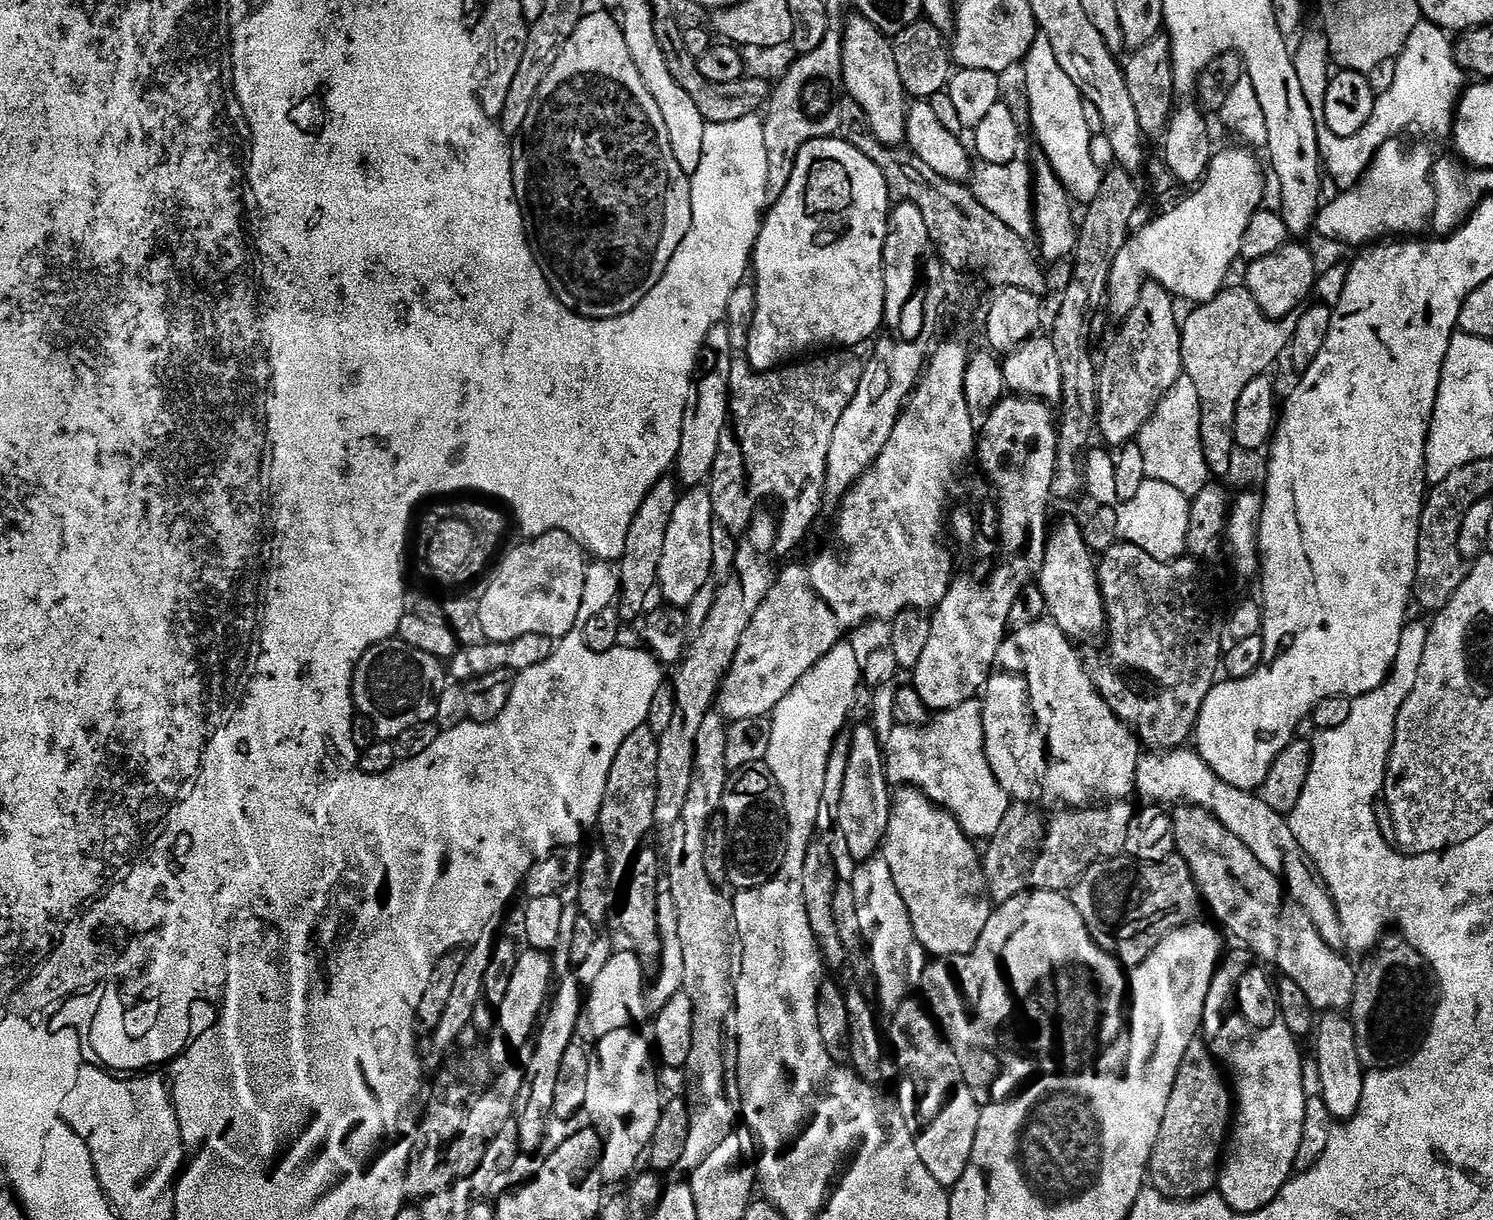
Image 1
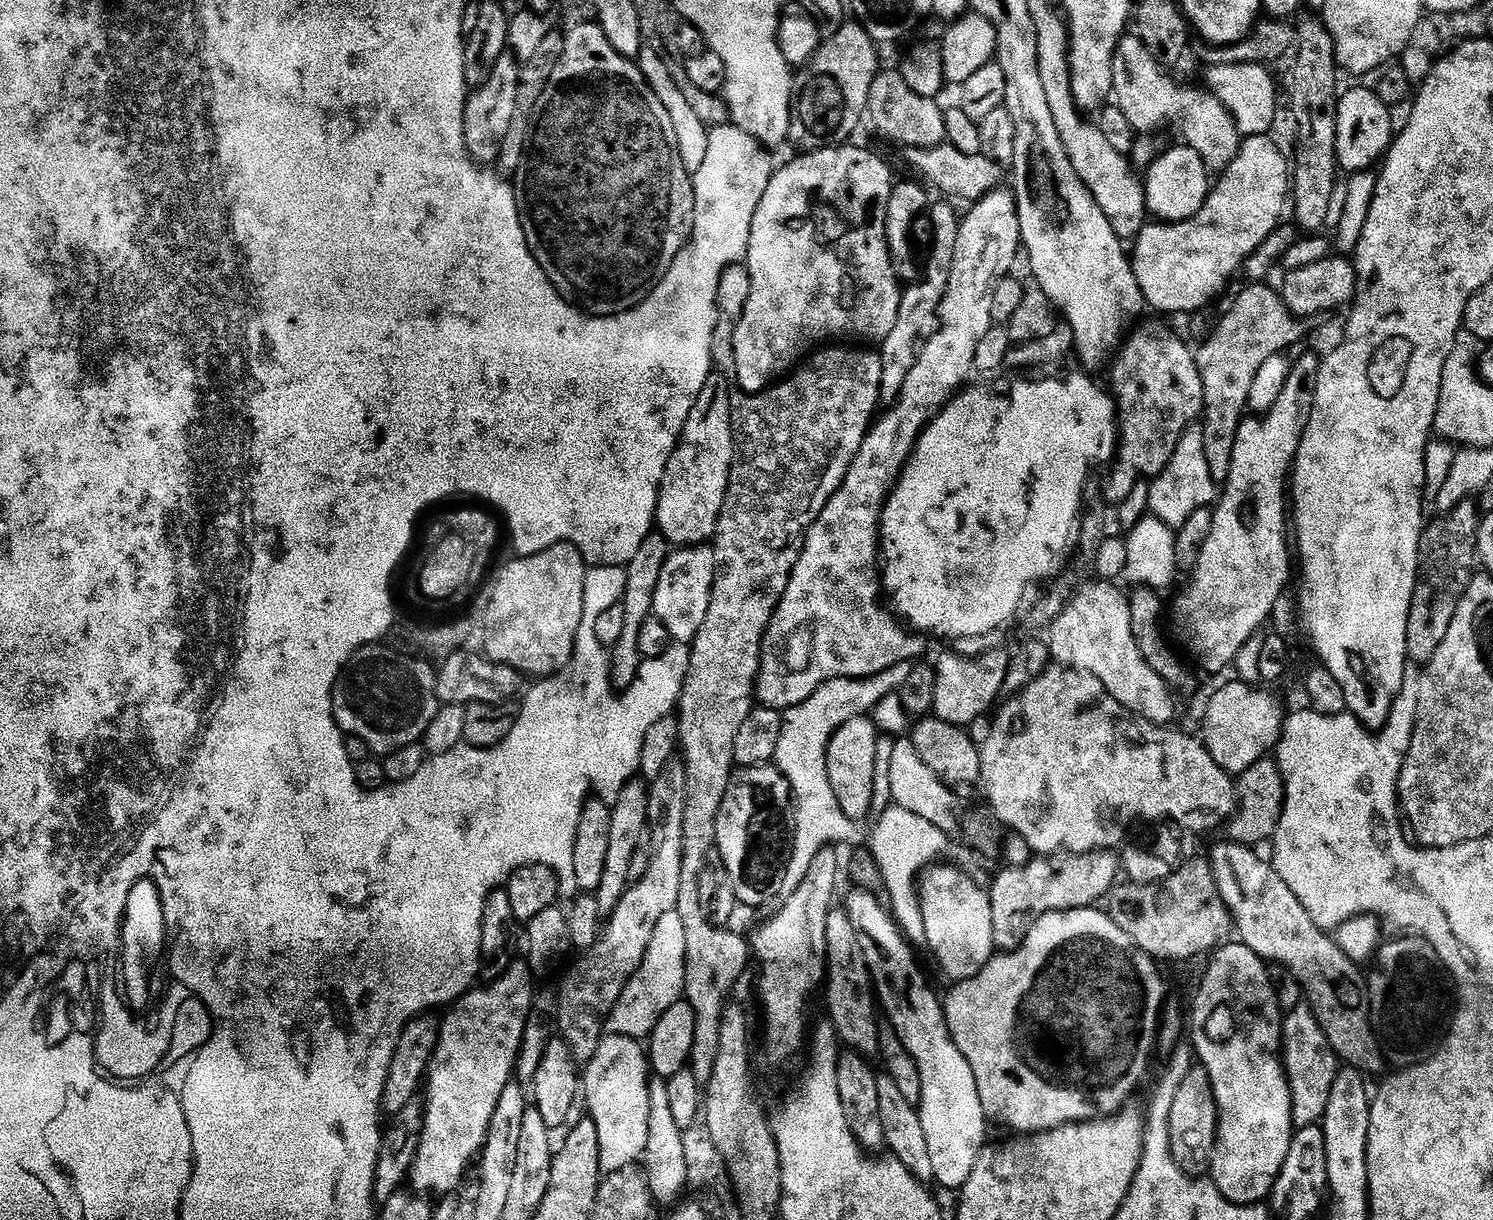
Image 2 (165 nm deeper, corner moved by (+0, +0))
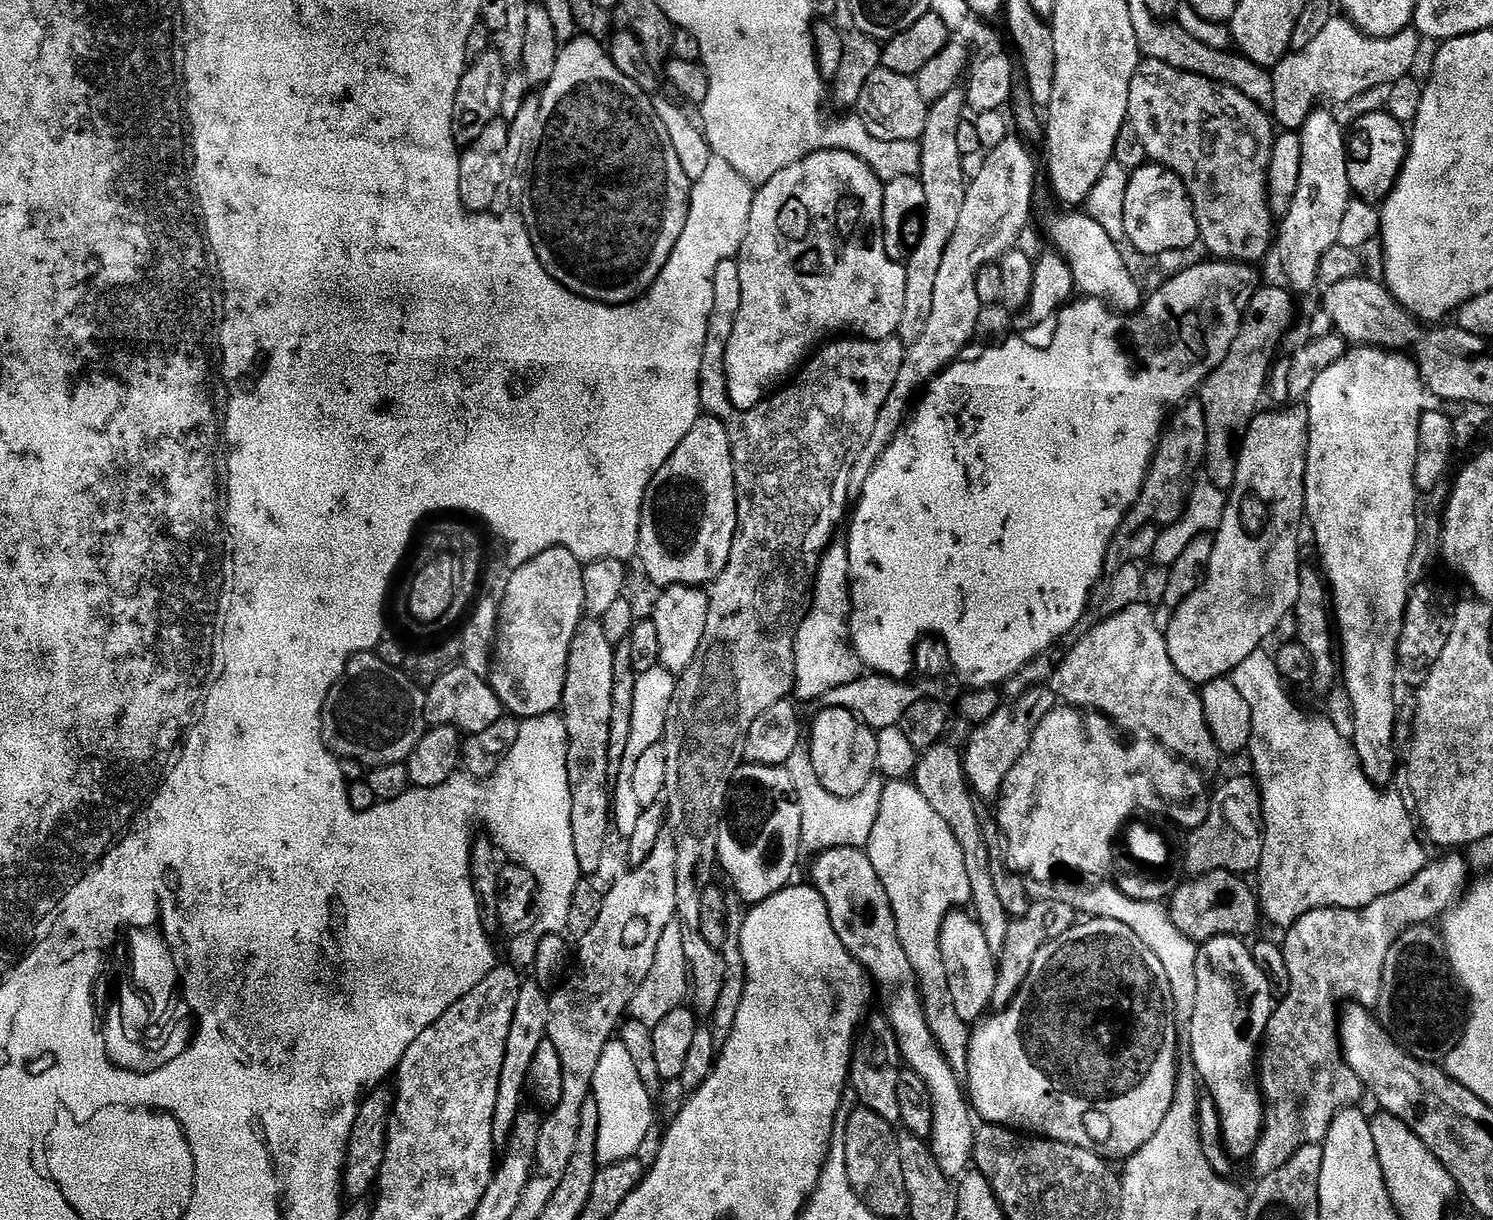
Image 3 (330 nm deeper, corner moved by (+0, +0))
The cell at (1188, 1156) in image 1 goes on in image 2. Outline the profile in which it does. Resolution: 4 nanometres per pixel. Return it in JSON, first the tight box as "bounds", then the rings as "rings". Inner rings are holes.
{"bounds":[1168,1066,1218,1177],"rings":[[[1193,1066],[1184,1075],[1182,1084],[1178,1086],[1177,1093],[1173,1096],[1169,1116],[1168,1138],[1174,1162],[1189,1176],[1203,1177],[1209,1171],[1212,1162],[1218,1126],[1218,1109],[1214,1090],[1204,1068]]]}

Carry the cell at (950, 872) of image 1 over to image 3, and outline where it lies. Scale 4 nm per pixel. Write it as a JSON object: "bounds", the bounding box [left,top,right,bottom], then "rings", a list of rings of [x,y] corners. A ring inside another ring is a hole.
{"bounds":[940,911,997,1022],"rings":[[[967,911],[951,912],[942,922],[940,945],[942,962],[946,965],[946,986],[958,1018],[965,1022],[979,1021],[992,1008],[997,962],[986,943],[986,936],[982,934],[982,926],[978,926],[975,916]]]}

